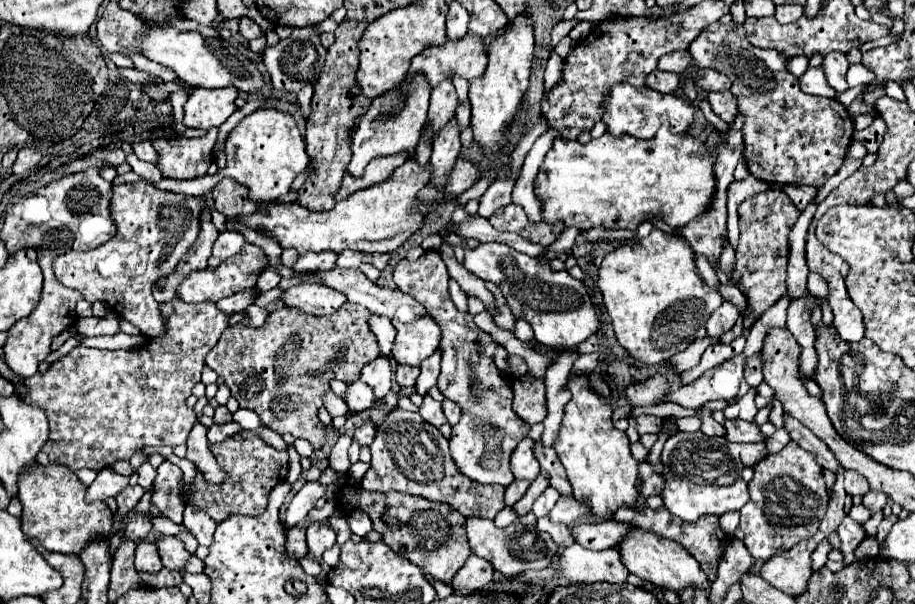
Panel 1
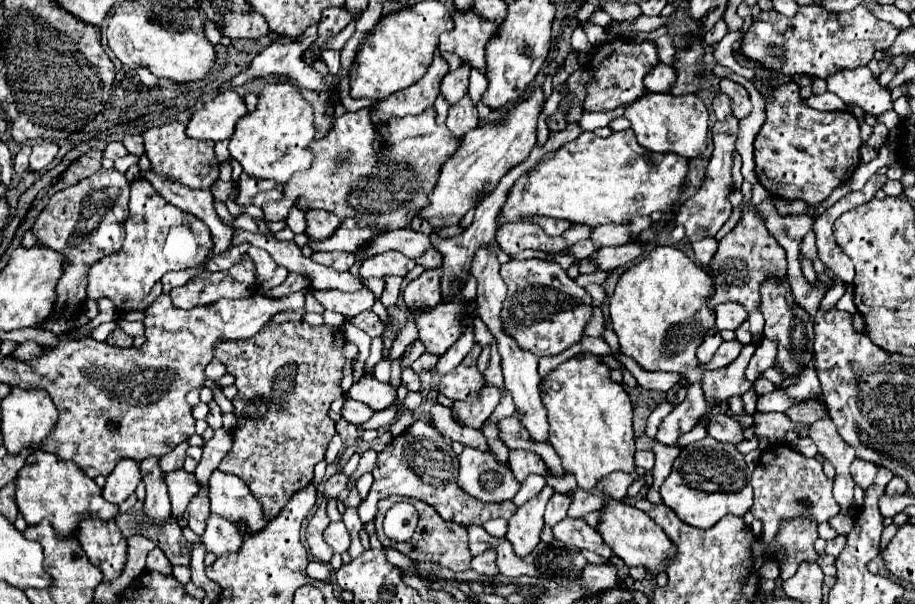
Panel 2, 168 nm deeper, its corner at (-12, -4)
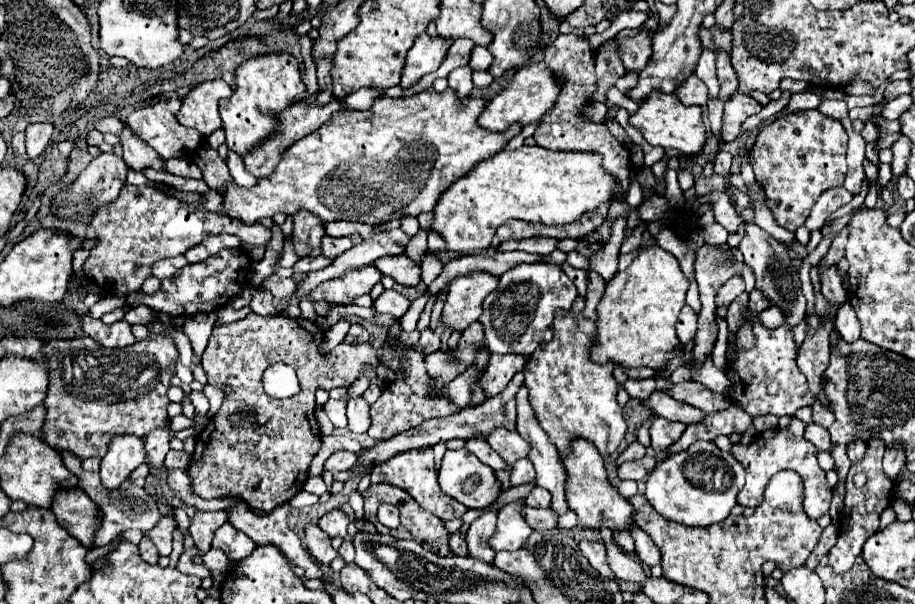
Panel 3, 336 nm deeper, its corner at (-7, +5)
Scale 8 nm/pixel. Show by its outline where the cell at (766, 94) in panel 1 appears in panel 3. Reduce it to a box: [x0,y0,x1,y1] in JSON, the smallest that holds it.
[749,110,847,232]

